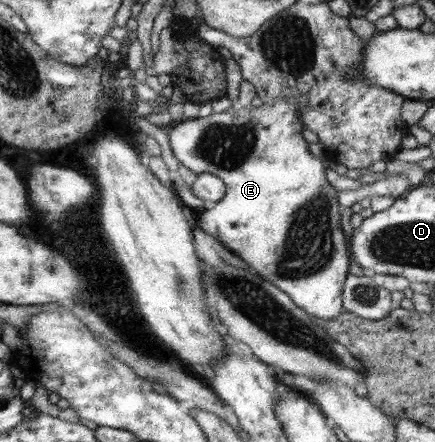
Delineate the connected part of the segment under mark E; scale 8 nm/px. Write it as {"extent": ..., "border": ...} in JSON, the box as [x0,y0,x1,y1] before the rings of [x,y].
{"extent":[169,97,350,320],"border":[[[280,97],[280,100],[269,102],[266,104],[261,101],[261,106],[250,107],[231,107],[226,112],[220,114],[210,114],[206,118],[188,119],[178,125],[170,127],[169,143],[174,156],[192,172],[197,175],[202,172],[210,172],[218,176],[227,187],[224,198],[210,209],[203,209],[195,212],[197,227],[204,232],[218,239],[232,253],[238,255],[244,263],[260,275],[264,280],[271,282],[279,287],[286,294],[291,295],[296,306],[307,311],[308,315],[316,319],[334,320],[344,311],[343,308],[343,288],[344,281],[348,276],[348,264],[350,264],[350,256],[348,256],[348,246],[346,246],[346,236],[340,228],[340,203],[338,203],[339,192],[334,189],[326,180],[326,164],[322,163],[319,157],[312,156],[308,152],[308,142],[302,138],[302,130],[304,129],[303,118],[300,116],[299,108],[297,108],[297,97]]]}

